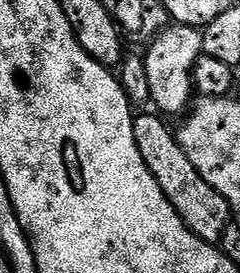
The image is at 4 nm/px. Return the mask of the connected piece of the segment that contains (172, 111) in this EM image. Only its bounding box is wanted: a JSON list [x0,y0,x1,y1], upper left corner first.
[144,23,203,117]

